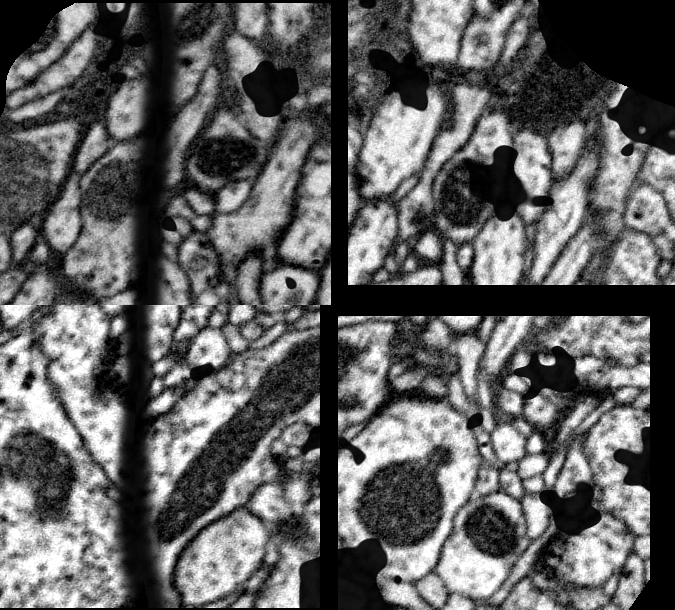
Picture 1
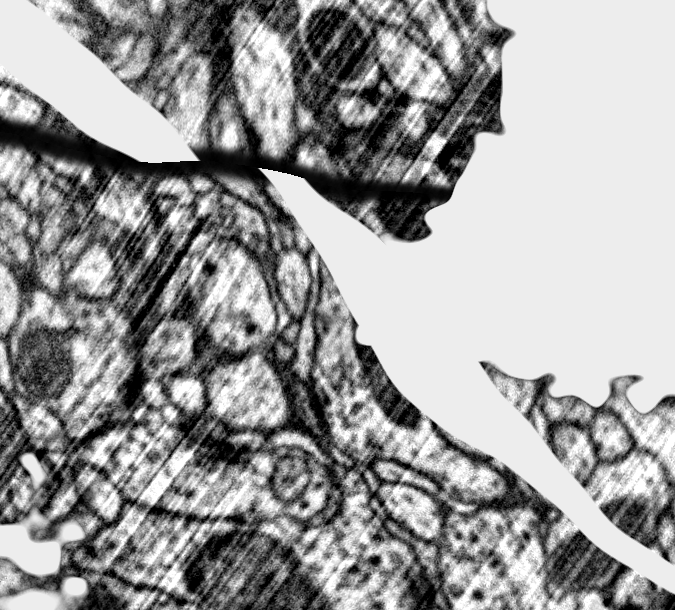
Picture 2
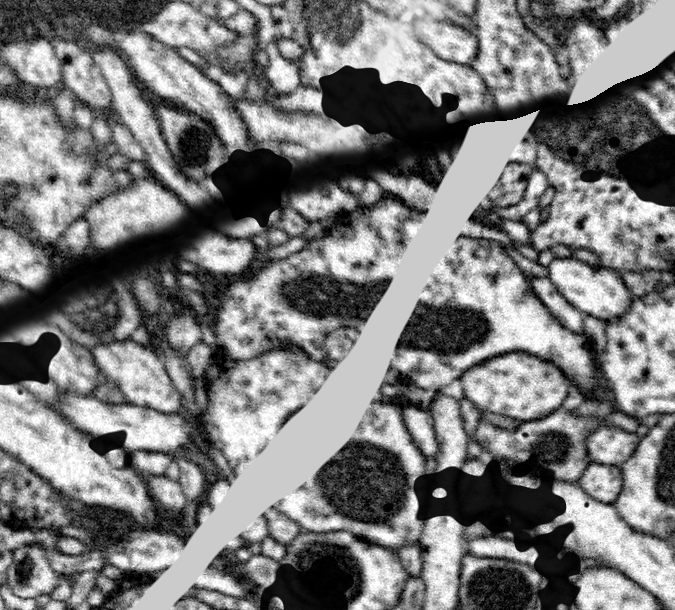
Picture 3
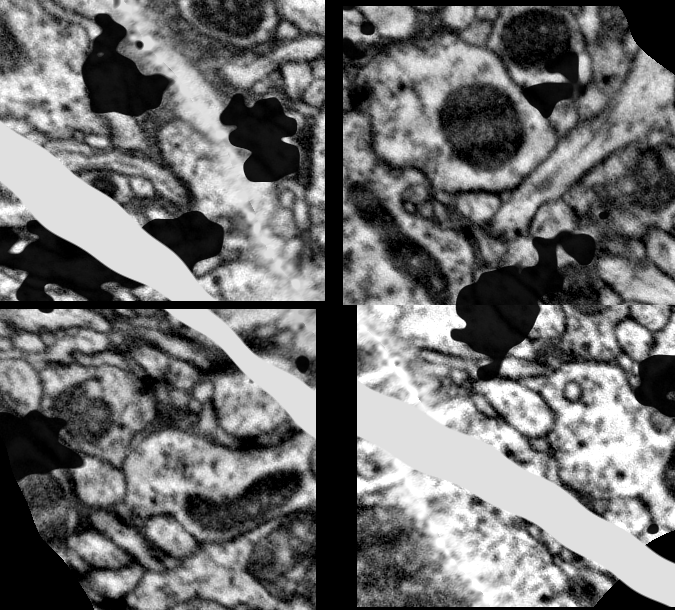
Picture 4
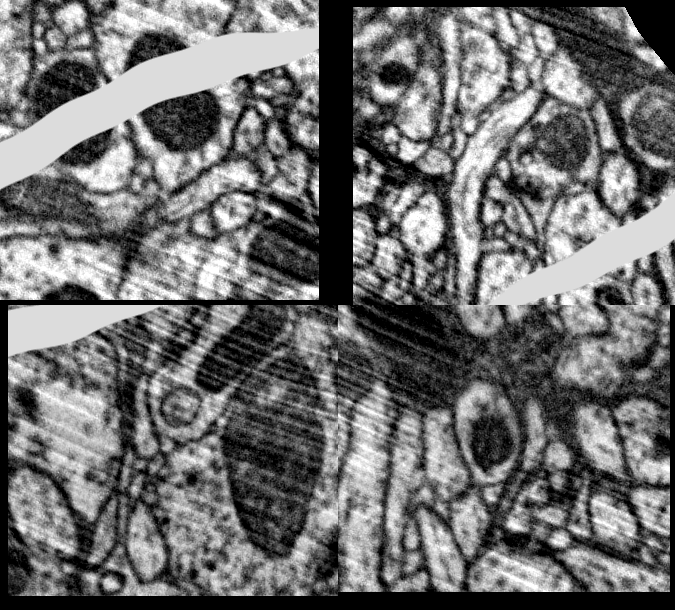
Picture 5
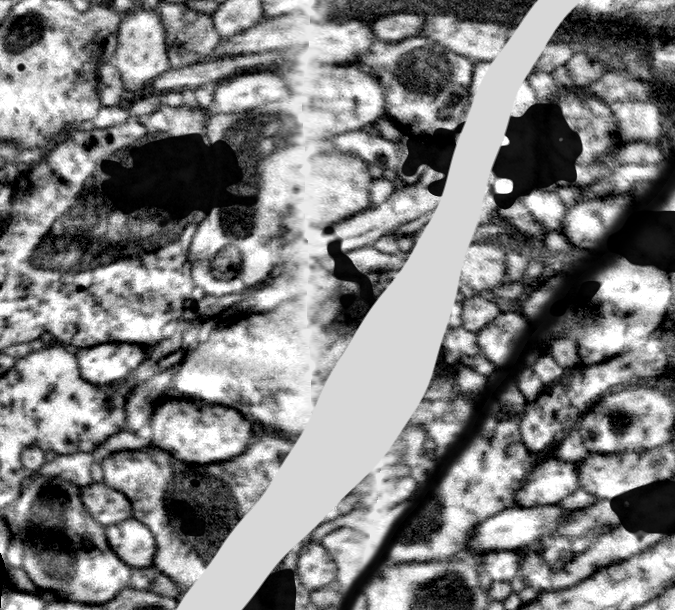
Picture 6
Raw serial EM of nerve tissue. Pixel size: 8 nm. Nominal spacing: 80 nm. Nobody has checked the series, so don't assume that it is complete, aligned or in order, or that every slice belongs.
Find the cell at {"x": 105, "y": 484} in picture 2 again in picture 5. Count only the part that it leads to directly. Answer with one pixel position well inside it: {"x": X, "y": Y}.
{"x": 646, "y": 291}

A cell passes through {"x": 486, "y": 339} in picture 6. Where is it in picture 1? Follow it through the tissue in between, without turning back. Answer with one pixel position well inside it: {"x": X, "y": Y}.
{"x": 288, "y": 293}

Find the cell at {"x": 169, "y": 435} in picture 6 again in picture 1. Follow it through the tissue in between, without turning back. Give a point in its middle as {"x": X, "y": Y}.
{"x": 226, "y": 553}

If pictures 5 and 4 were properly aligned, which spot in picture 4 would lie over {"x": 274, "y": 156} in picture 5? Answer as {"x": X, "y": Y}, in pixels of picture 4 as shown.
{"x": 491, "y": 237}

